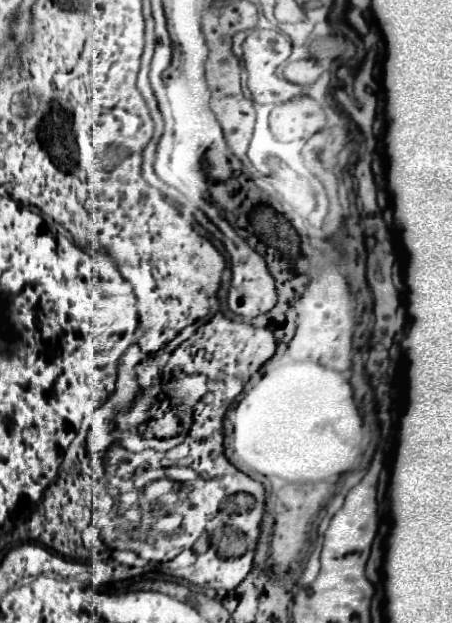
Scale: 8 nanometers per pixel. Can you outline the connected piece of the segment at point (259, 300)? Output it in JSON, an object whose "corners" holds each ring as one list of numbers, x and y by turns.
{"corners":[[253,249,245,251,245,263,235,269,235,277,229,285,227,307,245,319,251,319,273,309,277,293,263,257,257,255]]}

